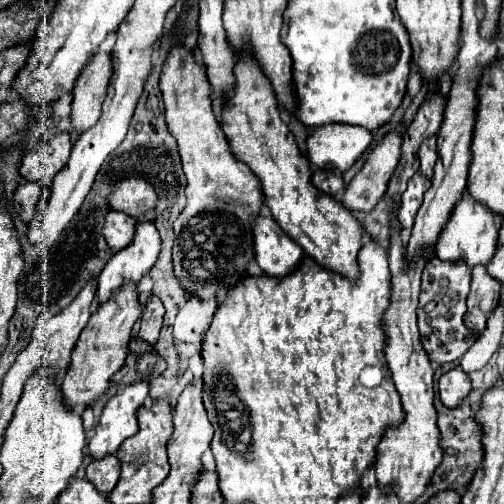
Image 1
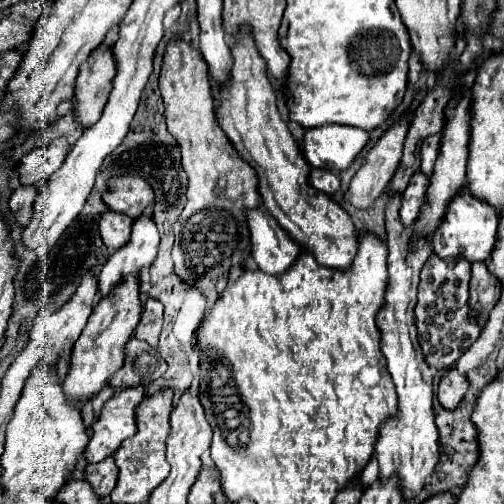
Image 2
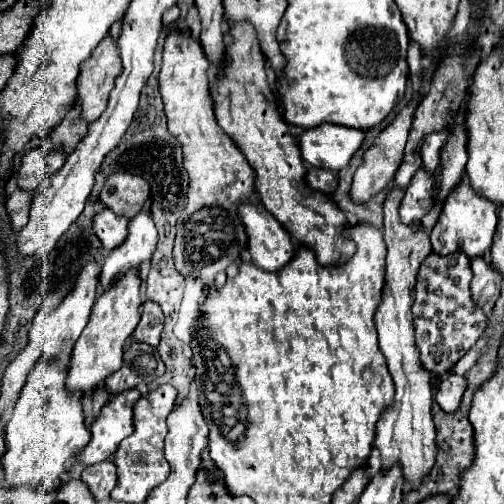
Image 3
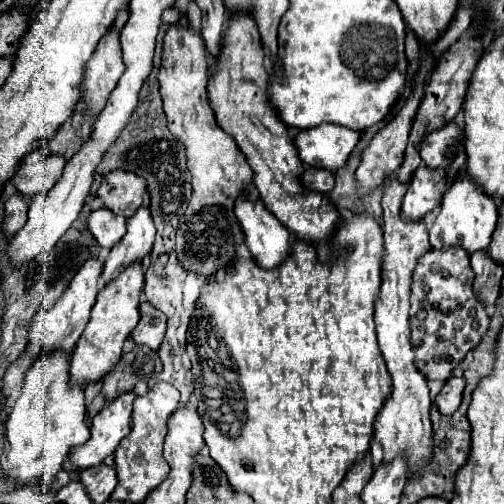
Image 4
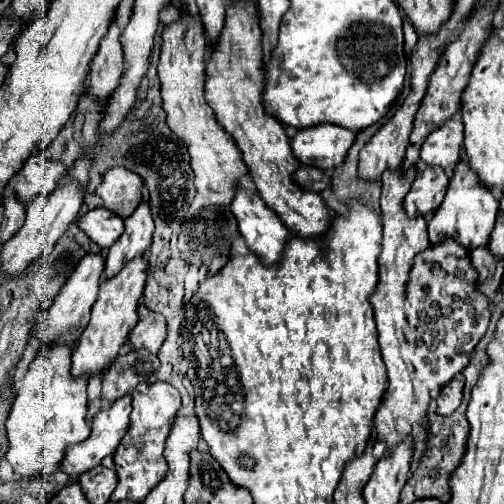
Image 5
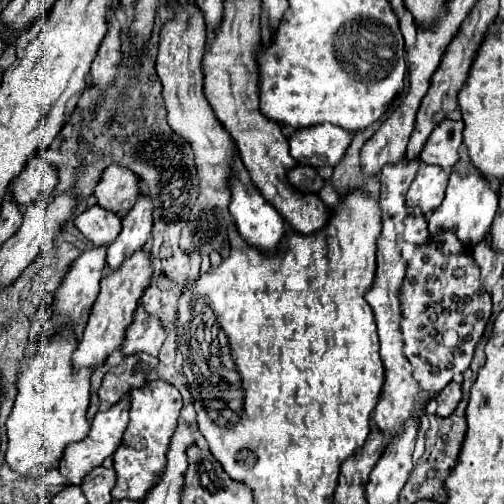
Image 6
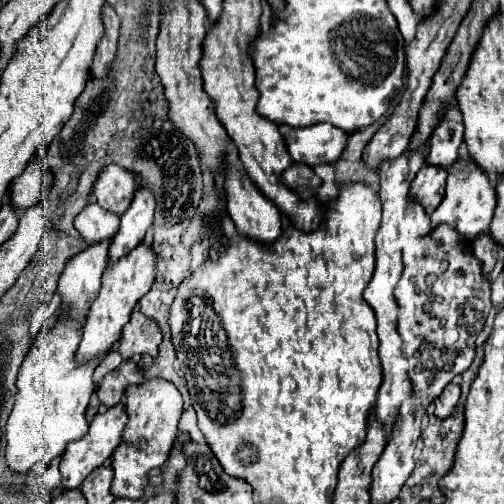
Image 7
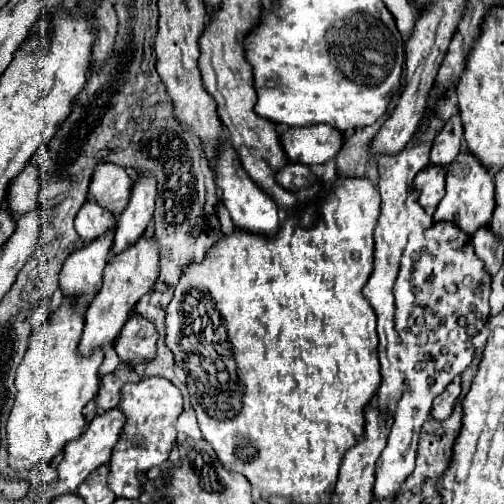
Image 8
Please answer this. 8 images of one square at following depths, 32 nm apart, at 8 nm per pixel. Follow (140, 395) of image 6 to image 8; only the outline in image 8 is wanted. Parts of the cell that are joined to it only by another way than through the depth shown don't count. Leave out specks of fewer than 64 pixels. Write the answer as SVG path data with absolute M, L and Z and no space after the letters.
M148 376L136 384L122 386L118 408L122 410L126 424L108 462L108 488L118 498L138 498L142 494L138 474L144 474L154 466L162 466L170 458L176 442L174 422L182 414L182 392L166 378Z

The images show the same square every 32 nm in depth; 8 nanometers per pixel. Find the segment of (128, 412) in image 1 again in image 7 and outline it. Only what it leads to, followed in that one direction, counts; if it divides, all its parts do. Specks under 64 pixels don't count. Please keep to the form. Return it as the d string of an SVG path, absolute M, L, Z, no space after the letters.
M118 404L114 408L108 408L102 414L96 414L94 420L90 422L90 428L86 432L86 436L82 436L78 442L70 442L64 450L64 456L60 460L60 474L62 474L62 484L58 486L60 492L64 490L74 490L82 484L82 480L98 466L102 466L114 452L114 448L120 444L122 438L122 430L128 422L128 416L124 412L124 406Z

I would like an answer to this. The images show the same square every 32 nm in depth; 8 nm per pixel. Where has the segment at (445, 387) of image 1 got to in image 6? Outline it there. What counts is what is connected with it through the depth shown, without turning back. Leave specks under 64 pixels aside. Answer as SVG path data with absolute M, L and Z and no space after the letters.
M450 382L450 384L436 396L436 402L438 402L438 410L436 410L436 414L442 416L442 418L450 416L450 414L456 410L460 398L462 398L460 384L458 384L458 382Z

